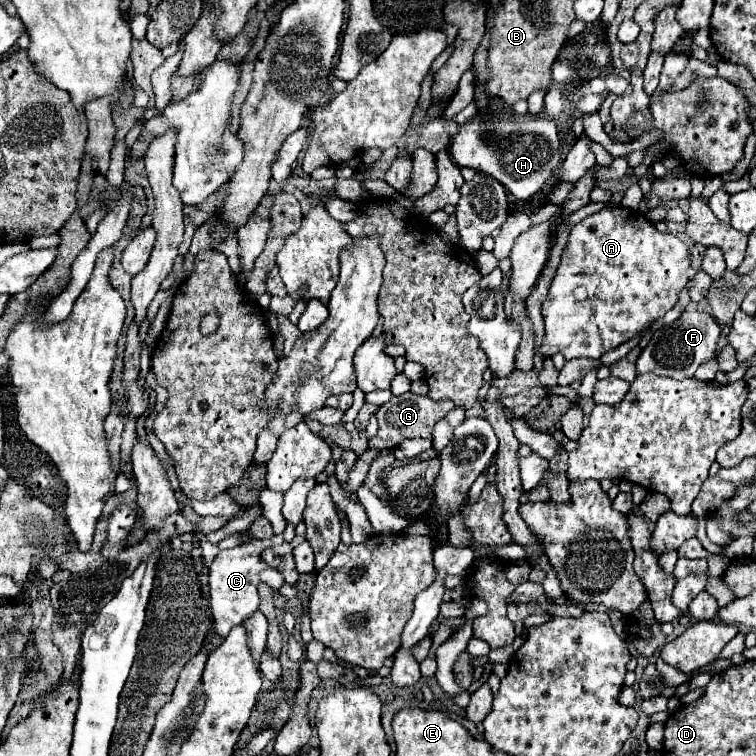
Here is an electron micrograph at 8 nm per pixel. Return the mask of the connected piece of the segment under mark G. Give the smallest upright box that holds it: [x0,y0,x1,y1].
[370,393,454,451]

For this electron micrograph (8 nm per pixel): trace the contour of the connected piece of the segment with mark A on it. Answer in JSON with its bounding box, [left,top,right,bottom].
[540,207,688,361]

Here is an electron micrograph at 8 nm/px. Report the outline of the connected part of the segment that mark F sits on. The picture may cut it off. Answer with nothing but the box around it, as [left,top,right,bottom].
[636,311,722,379]

